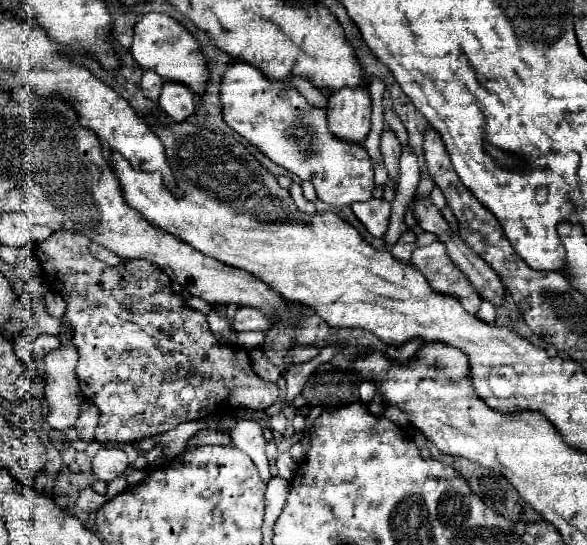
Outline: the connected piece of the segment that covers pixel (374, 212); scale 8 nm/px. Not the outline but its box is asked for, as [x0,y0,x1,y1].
[352,198,390,238]

